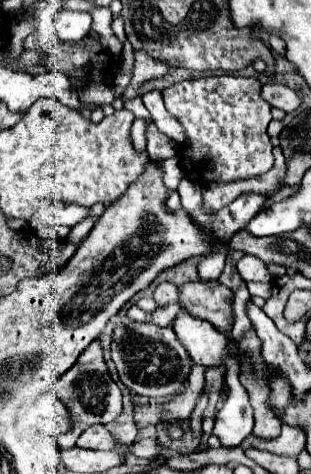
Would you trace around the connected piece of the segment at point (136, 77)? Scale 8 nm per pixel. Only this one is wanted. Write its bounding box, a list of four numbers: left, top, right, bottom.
[123,52,171,100]

